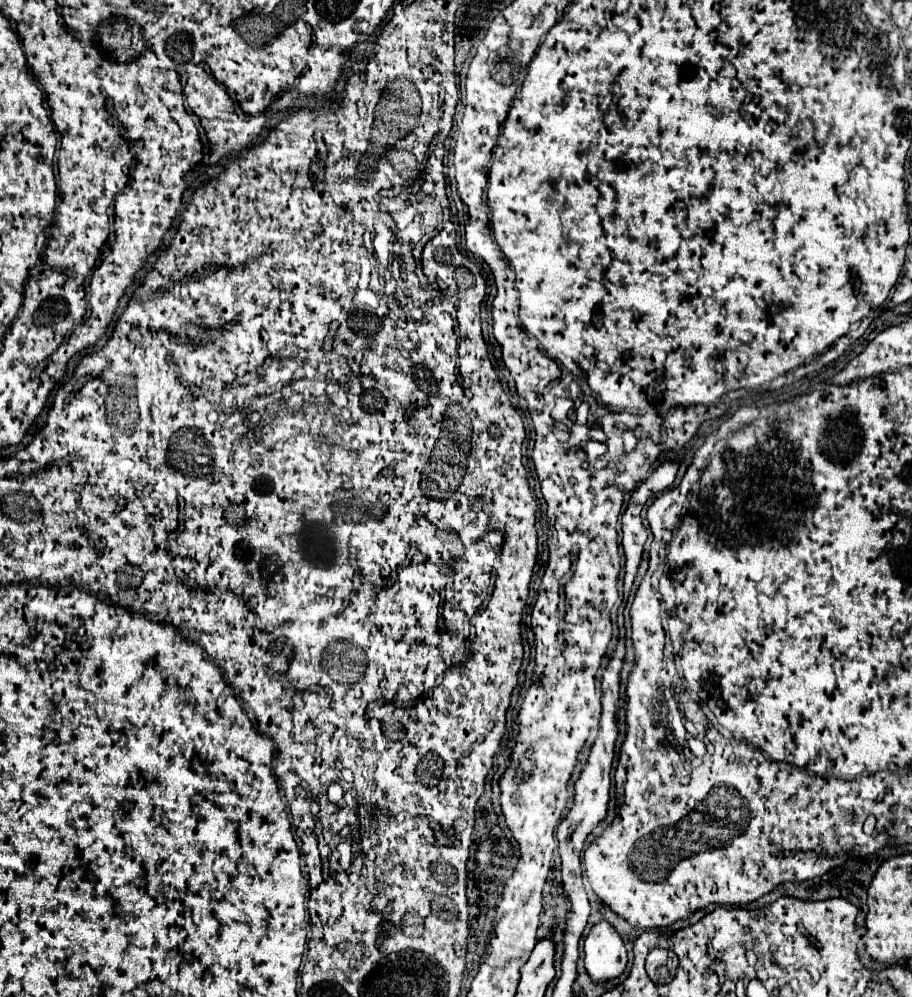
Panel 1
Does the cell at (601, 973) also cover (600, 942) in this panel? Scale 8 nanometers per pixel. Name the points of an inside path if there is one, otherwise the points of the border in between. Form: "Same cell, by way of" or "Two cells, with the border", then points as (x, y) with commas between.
Same cell, by way of (594, 954)

